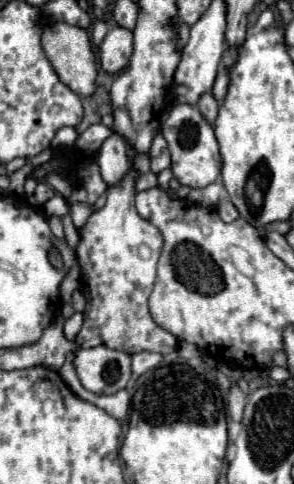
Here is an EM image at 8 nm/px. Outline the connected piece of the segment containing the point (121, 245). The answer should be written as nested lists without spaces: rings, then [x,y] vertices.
[[[131,164],[129,172],[113,186],[107,188],[107,204],[101,210],[95,210],[85,228],[79,232],[79,246],[77,246],[77,258],[79,258],[79,266],[81,266],[81,284],[83,284],[83,292],[87,298],[87,306],[85,306],[85,322],[81,332],[77,334],[77,344],[81,348],[93,348],[93,346],[107,346],[107,348],[115,348],[127,354],[135,354],[141,350],[147,352],[159,352],[159,354],[169,354],[177,350],[177,338],[173,334],[169,334],[167,330],[163,330],[161,326],[157,326],[149,314],[147,308],[147,298],[153,290],[155,284],[155,272],[157,272],[157,262],[163,250],[163,234],[159,232],[157,226],[153,226],[151,222],[143,220],[137,210],[135,210],[135,182],[139,178],[139,170]]]

